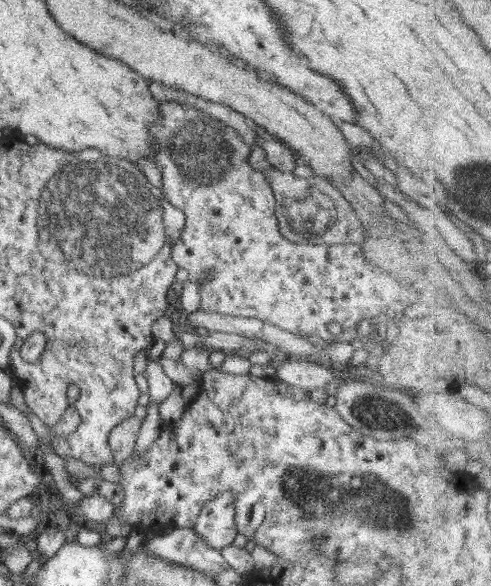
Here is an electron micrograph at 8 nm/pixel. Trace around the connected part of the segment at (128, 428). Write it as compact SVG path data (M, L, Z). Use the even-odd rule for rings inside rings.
M134 416L113 427L109 435L113 461L121 463L124 459L132 457L140 429L141 421Z

